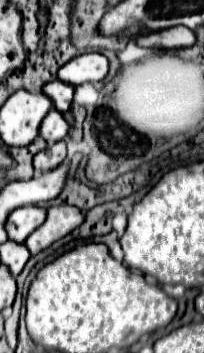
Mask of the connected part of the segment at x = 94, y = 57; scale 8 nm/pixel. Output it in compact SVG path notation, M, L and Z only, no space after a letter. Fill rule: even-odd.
M86 52L66 62L58 70L58 80L78 86L84 82L100 82L108 74L108 58L98 52Z

